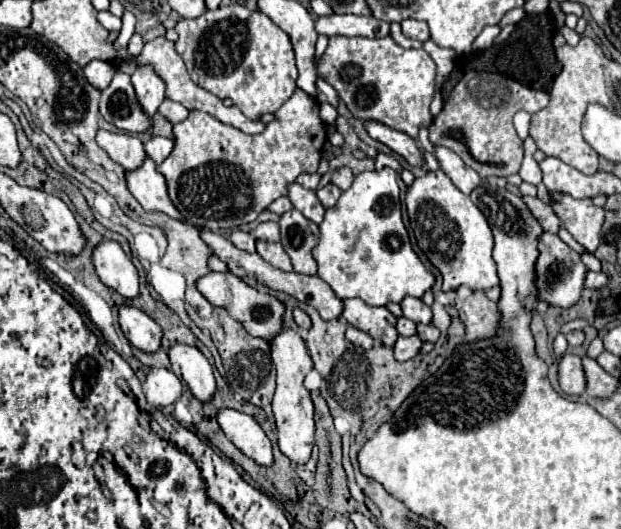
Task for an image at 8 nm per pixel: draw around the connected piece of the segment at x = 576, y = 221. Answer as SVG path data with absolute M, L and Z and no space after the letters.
M553 193L549 205L561 219L561 227L565 227L575 241L579 241L589 253L593 253L599 245L605 209L595 207L591 199L573 199L571 195L561 193Z

